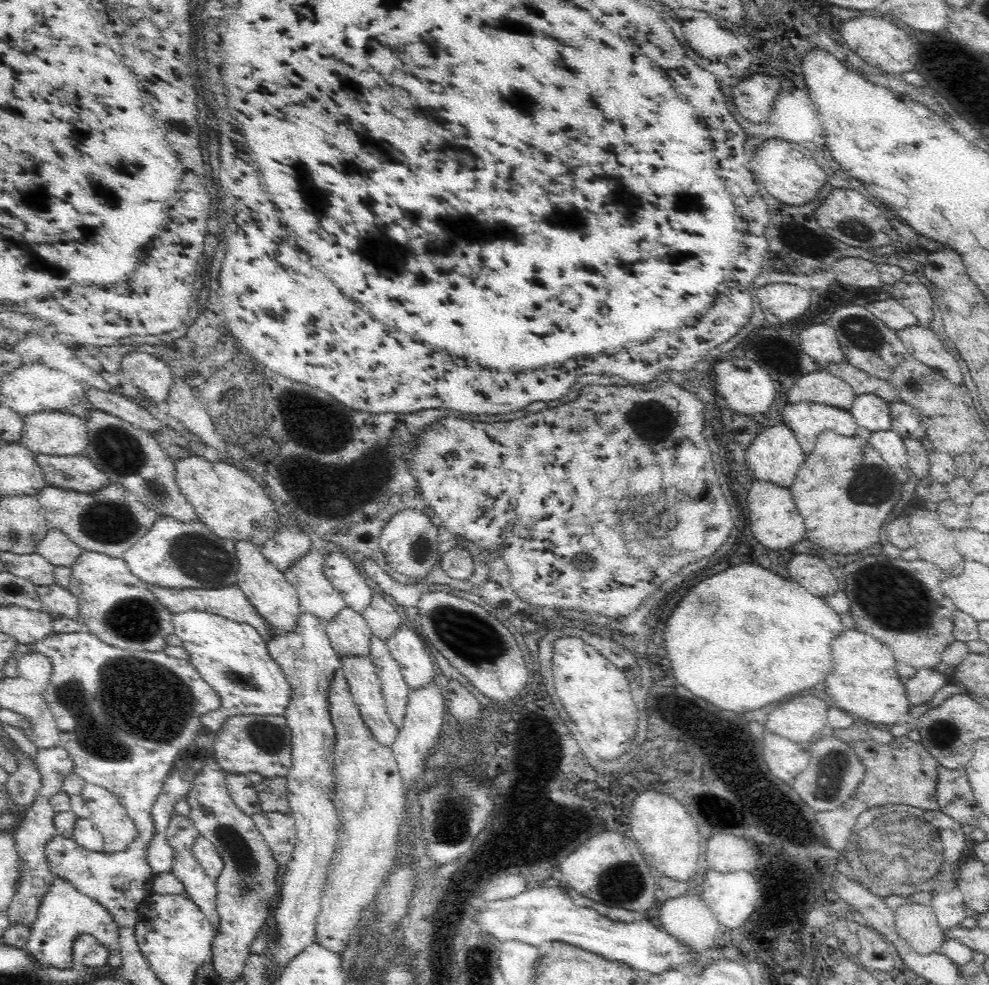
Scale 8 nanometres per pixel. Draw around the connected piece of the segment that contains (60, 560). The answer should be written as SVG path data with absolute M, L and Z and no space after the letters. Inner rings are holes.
M50 529L47 536L38 544L36 553L54 566L71 567L83 554L74 542L71 542L62 531Z

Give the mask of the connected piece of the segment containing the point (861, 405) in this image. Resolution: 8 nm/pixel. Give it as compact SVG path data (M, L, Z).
M857 396L849 411L855 418L857 426L867 428L870 432L891 429L891 412L889 403L879 396Z

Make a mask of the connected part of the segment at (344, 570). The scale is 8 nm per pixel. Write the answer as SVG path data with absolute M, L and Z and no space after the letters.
M338 549L327 554L324 559L323 573L338 591L345 606L363 615L372 600L373 590L358 572L359 560L351 555L342 555Z

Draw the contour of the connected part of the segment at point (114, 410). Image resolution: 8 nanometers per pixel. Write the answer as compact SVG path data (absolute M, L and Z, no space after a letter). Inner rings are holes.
M87 389L86 396L91 406L100 411L108 412L133 424L136 428L153 433L162 430L166 426L151 412L138 406L133 399L127 399L120 393L111 393L98 389Z

